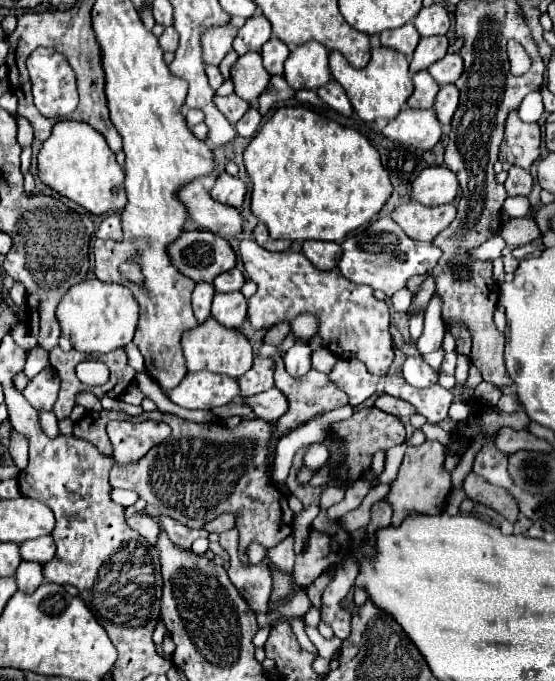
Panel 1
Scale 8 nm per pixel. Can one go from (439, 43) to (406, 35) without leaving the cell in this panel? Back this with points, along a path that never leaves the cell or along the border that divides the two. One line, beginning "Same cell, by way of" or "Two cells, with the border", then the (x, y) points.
Two cells, with the border (409, 60), (415, 53), (415, 50), (417, 49), (417, 44), (419, 44), (419, 40), (422, 37)

